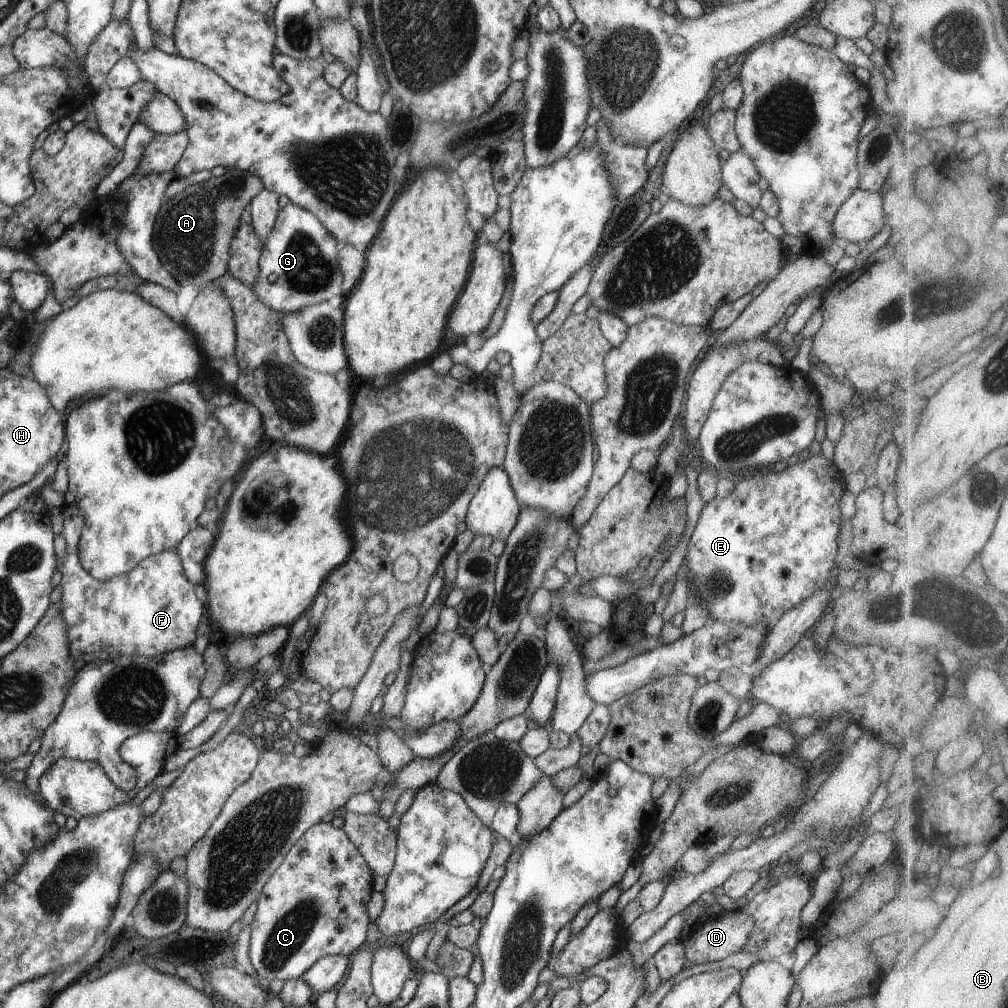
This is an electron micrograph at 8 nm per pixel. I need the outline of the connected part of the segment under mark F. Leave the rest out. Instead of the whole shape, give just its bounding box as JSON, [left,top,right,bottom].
[60,502,206,668]

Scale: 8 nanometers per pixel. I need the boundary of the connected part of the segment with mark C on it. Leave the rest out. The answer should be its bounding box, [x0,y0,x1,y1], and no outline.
[249,822,374,984]

